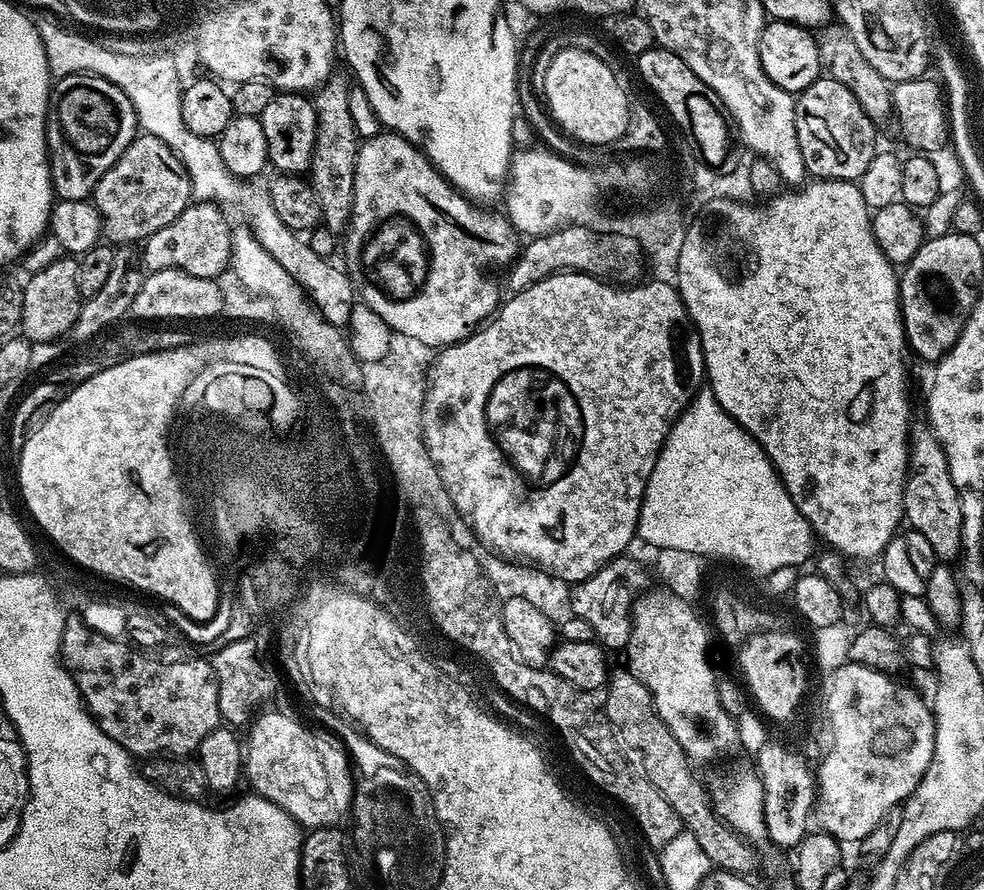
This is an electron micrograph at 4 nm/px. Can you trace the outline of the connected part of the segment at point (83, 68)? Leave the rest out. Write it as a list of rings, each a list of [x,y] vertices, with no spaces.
[[[37,15],[35,22],[42,46],[46,46],[46,62],[53,77],[76,76],[86,72],[89,76],[101,76],[106,78],[106,82],[114,82],[114,86],[121,88],[126,98],[130,98],[139,131],[166,142],[166,146],[170,146],[170,150],[174,150],[176,157],[184,164],[192,183],[193,197],[206,204],[216,204],[233,217],[236,215],[235,219],[248,226],[258,242],[274,256],[275,261],[280,262],[290,277],[296,279],[304,291],[310,294],[315,308],[325,319],[339,329],[348,324],[356,295],[347,271],[340,266],[335,268],[331,259],[314,254],[307,239],[291,232],[286,222],[278,218],[274,202],[270,202],[267,183],[245,182],[230,174],[220,157],[219,143],[215,139],[186,130],[186,122],[182,122],[182,82],[173,72],[172,63],[168,59],[153,54],[118,54],[114,50],[106,50],[99,39],[79,36],[63,28],[56,20],[47,20]]]

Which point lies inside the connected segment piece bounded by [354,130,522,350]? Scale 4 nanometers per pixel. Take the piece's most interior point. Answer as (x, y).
(391, 175)

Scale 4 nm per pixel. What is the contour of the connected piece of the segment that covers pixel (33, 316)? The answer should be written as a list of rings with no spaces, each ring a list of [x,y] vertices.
[[[71,255],[61,256],[58,262],[50,262],[46,270],[38,270],[27,277],[23,285],[22,318],[19,331],[23,339],[31,340],[33,345],[48,344],[59,336],[68,336],[80,313],[82,297],[78,286],[80,261]]]

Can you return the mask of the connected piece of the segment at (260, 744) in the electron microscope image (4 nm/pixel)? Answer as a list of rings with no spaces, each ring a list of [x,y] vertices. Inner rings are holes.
[[[261,711],[247,729],[249,732],[244,748],[244,772],[246,780],[252,783],[251,791],[282,806],[282,810],[286,810],[286,814],[290,814],[301,829],[331,828],[339,825],[339,820],[349,815],[354,787],[348,753],[327,731],[311,732],[302,721],[295,720],[288,712],[268,711]]]

